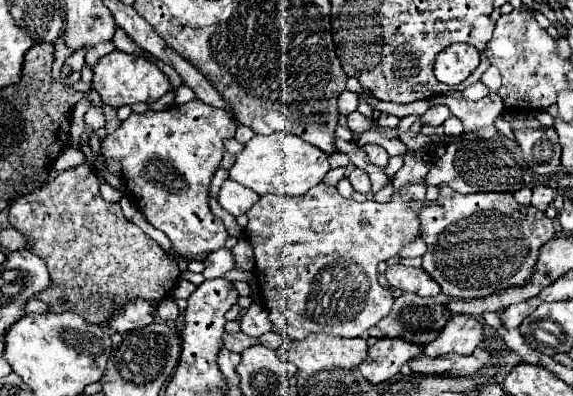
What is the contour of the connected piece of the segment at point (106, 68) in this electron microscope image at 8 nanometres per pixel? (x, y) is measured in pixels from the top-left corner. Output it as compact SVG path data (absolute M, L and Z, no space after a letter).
M115 49L113 53L101 57L99 63L93 67L93 89L101 95L105 105L121 107L121 105L133 105L133 103L141 103L141 101L155 103L159 97L163 97L167 91L171 91L171 85L155 63L151 63L143 57L121 53Z

